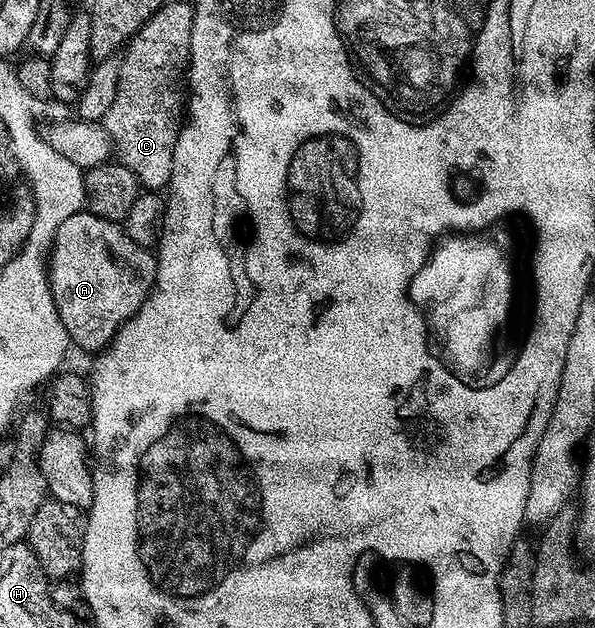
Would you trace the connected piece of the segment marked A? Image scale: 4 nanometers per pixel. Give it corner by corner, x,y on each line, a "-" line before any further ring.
88,212
70,216
59,226
53,248
48,258
50,290
54,296
59,320
69,333
69,341
74,347
86,350
90,356
105,349
123,323
147,300
153,291
153,281
157,275
157,259
148,246
140,246
131,240
129,231
120,222
103,220

